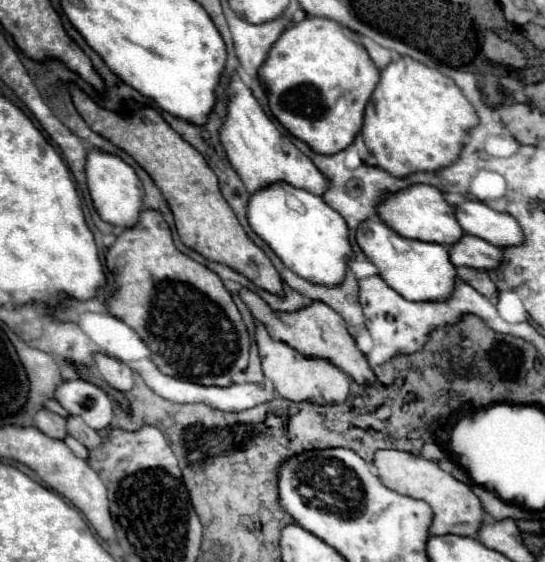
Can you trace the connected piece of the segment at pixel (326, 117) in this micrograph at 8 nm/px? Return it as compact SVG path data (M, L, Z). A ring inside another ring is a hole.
M306 16L302 22L286 28L272 44L268 58L258 70L258 78L268 90L268 104L276 120L318 154L336 154L352 144L354 136L362 128L364 108L374 92L378 76L380 72L374 68L366 50L356 44L338 22L320 16Z

